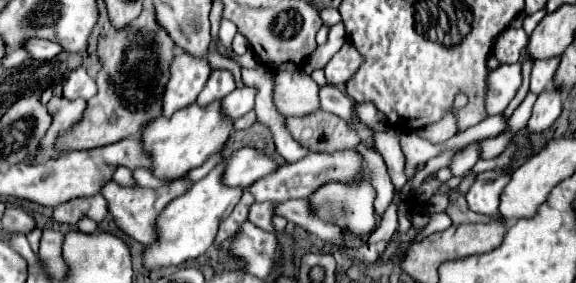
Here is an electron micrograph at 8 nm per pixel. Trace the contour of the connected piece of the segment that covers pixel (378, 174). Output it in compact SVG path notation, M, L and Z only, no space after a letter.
M362 145L356 147L356 151L360 151L362 155L368 155L368 169L372 171L372 184L376 190L376 201L374 201L374 209L376 213L384 213L386 207L390 205L392 197L394 197L394 185L390 181L390 175L388 175L388 169L380 157L380 153L376 151L370 151L370 149L364 149Z

